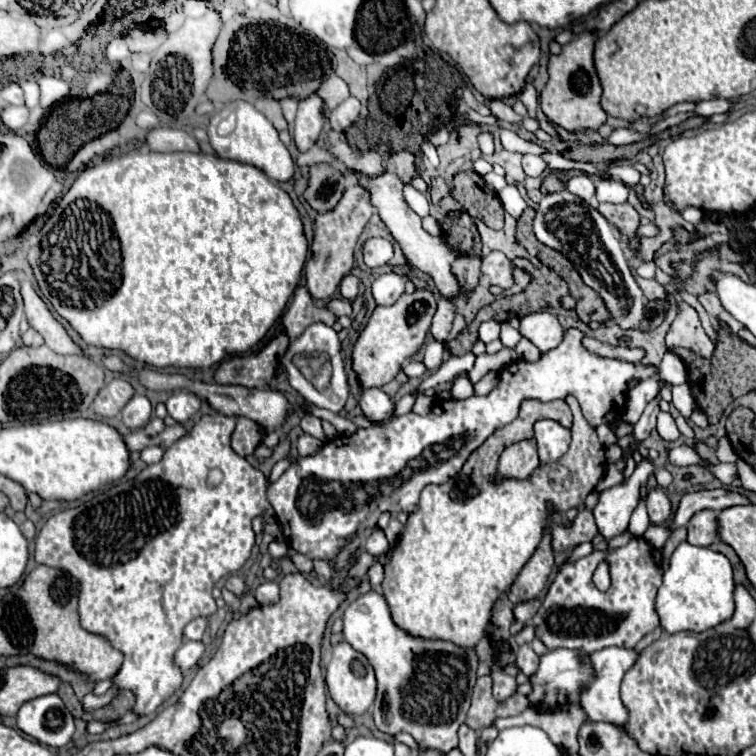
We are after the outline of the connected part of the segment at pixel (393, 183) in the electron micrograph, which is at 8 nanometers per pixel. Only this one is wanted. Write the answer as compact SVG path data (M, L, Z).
M384 173L382 177L376 177L376 179L370 179L366 175L358 175L360 179L360 185L366 187L372 195L372 205L376 207L380 219L384 221L384 225L388 227L388 231L392 233L392 237L398 241L398 245L402 247L406 259L416 265L422 273L426 273L434 283L436 283L436 289L440 293L440 301L438 301L438 311L434 315L434 321L432 321L432 337L436 341L444 341L452 329L452 321L454 321L454 299L460 295L460 287L456 277L451 272L451 265L457 257L458 253L442 239L442 237L432 237L430 233L426 233L422 229L422 221L420 217L408 207L408 203L404 201L402 197L402 187L404 183L392 175L392 173Z

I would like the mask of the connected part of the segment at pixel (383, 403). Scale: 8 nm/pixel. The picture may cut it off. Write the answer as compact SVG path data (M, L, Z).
M376 387L362 391L360 407L370 421L380 421L382 425L388 423L394 413L394 403L390 401L390 397Z

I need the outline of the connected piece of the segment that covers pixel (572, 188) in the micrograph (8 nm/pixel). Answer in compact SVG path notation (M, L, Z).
M578 175L578 177L570 177L566 183L566 189L578 197L582 197L584 201L592 201L594 199L594 183L590 181L590 177L586 175Z

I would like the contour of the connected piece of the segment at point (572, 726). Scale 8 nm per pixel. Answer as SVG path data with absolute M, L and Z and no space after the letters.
M568 705L558 711L536 711L528 707L516 717L502 717L494 721L496 729L506 729L514 725L536 725L548 733L548 737L566 753L576 755L576 733L580 725L586 721L586 713L580 705Z

